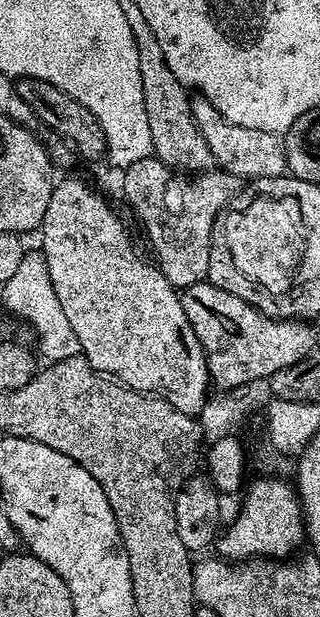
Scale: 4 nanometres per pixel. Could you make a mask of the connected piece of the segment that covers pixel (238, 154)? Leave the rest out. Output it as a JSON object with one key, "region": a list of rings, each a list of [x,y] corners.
{"region":[[[204,96],[195,97],[190,107],[215,163],[226,173],[240,176],[243,180],[281,178],[287,173],[286,144],[279,135],[260,132],[260,128],[244,128],[240,124],[232,124]]]}

